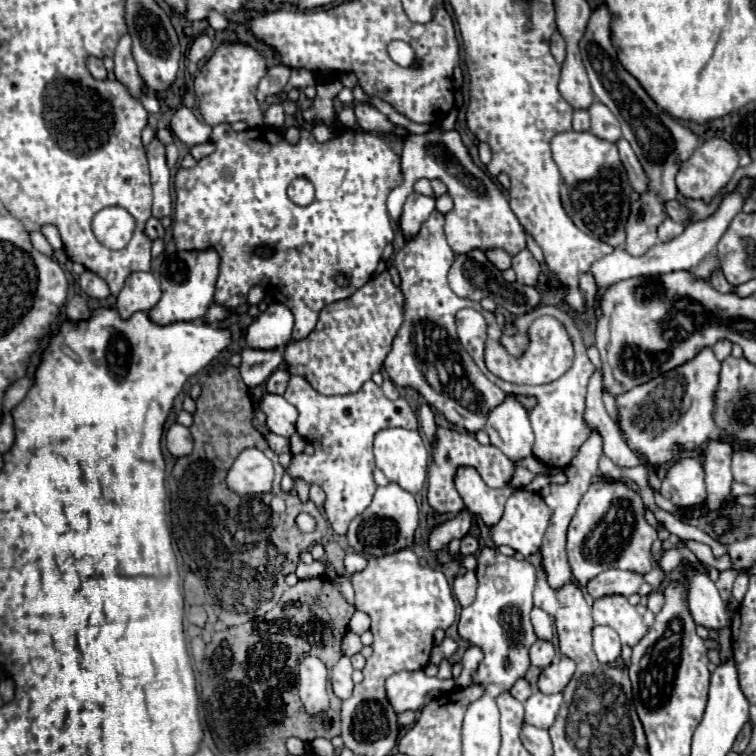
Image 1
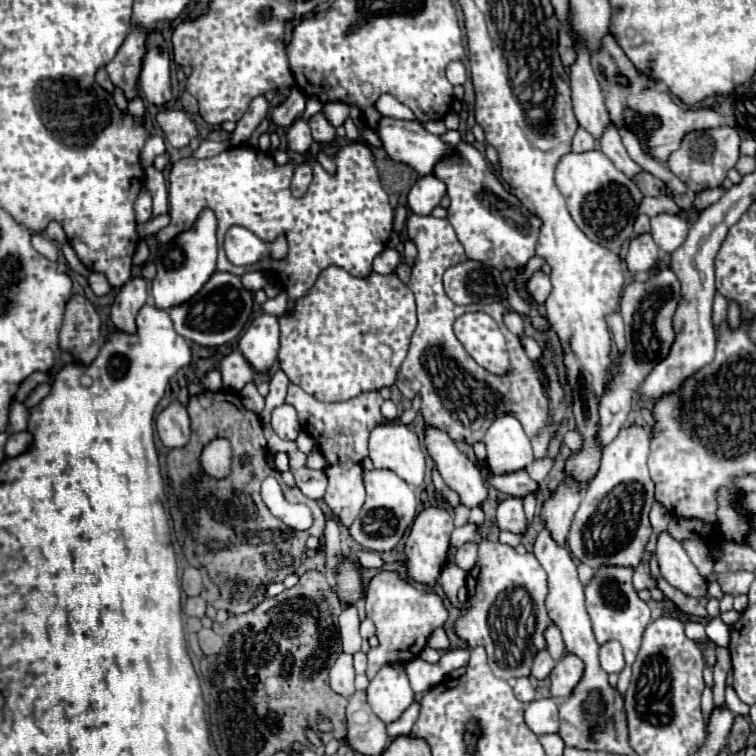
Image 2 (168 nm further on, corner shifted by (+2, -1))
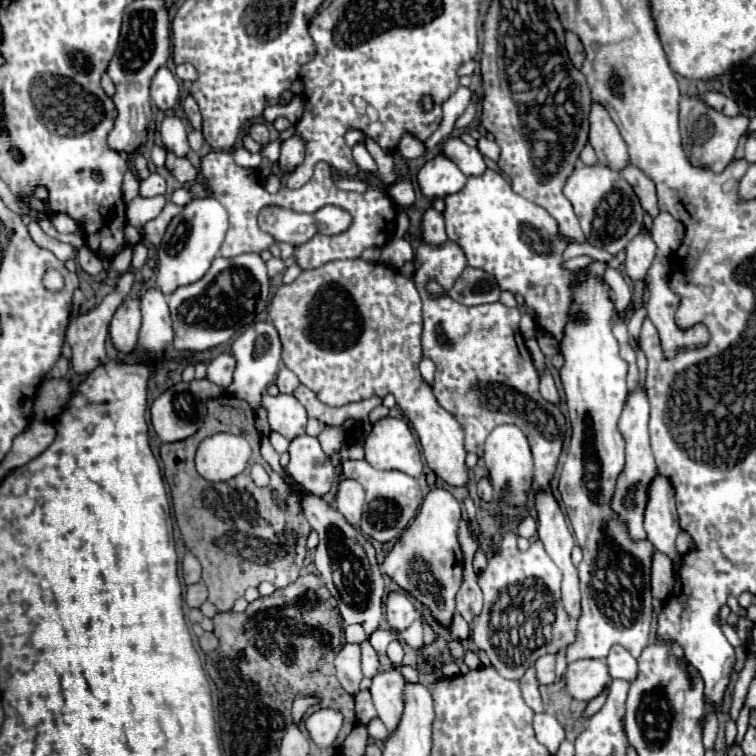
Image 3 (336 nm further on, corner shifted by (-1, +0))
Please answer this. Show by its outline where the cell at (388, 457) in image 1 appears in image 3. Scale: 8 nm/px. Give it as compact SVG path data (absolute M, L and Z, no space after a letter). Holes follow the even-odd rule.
M383 417L373 425L365 443L365 461L375 469L397 469L411 477L423 473L417 441L403 419Z

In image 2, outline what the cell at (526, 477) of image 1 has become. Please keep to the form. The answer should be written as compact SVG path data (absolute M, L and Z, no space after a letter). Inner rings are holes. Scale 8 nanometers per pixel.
M550 458L534 460L534 464L532 464L532 466L528 466L528 468L526 468L526 472L528 472L536 482L542 482L542 480L546 478L546 474L550 472L552 464L554 464L554 460L550 460Z

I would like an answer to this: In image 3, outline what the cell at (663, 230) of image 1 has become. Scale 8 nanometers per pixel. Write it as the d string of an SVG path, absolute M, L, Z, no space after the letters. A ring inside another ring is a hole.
M661 211L653 221L651 237L663 255L673 255L685 237L685 227L681 221L673 219L667 211Z

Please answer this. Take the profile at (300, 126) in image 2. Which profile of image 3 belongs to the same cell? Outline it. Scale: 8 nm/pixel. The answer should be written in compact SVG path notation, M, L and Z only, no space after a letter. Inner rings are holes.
M293 135L285 141L281 141L281 157L279 165L285 171L293 171L305 157L305 141L299 135Z

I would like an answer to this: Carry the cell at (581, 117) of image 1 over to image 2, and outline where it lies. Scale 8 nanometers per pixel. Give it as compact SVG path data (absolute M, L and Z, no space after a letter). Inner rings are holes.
M580 128L572 140L572 152L588 152L588 150L594 150L596 148L596 142L594 138L584 130Z

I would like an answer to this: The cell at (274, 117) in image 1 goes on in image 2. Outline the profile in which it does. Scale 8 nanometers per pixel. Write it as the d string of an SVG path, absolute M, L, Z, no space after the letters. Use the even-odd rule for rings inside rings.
M290 94L290 98L286 98L284 104L276 106L272 112L270 112L270 120L276 124L276 126L284 126L288 128L304 110L306 106L306 96L304 94Z

